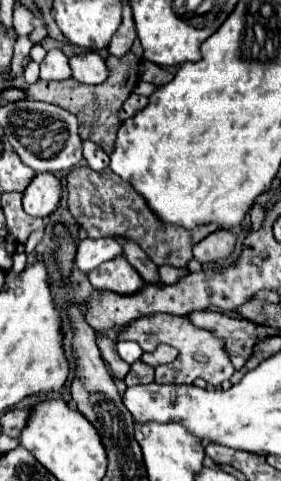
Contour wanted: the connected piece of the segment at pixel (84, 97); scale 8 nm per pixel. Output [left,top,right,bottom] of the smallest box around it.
[20,51,140,153]

